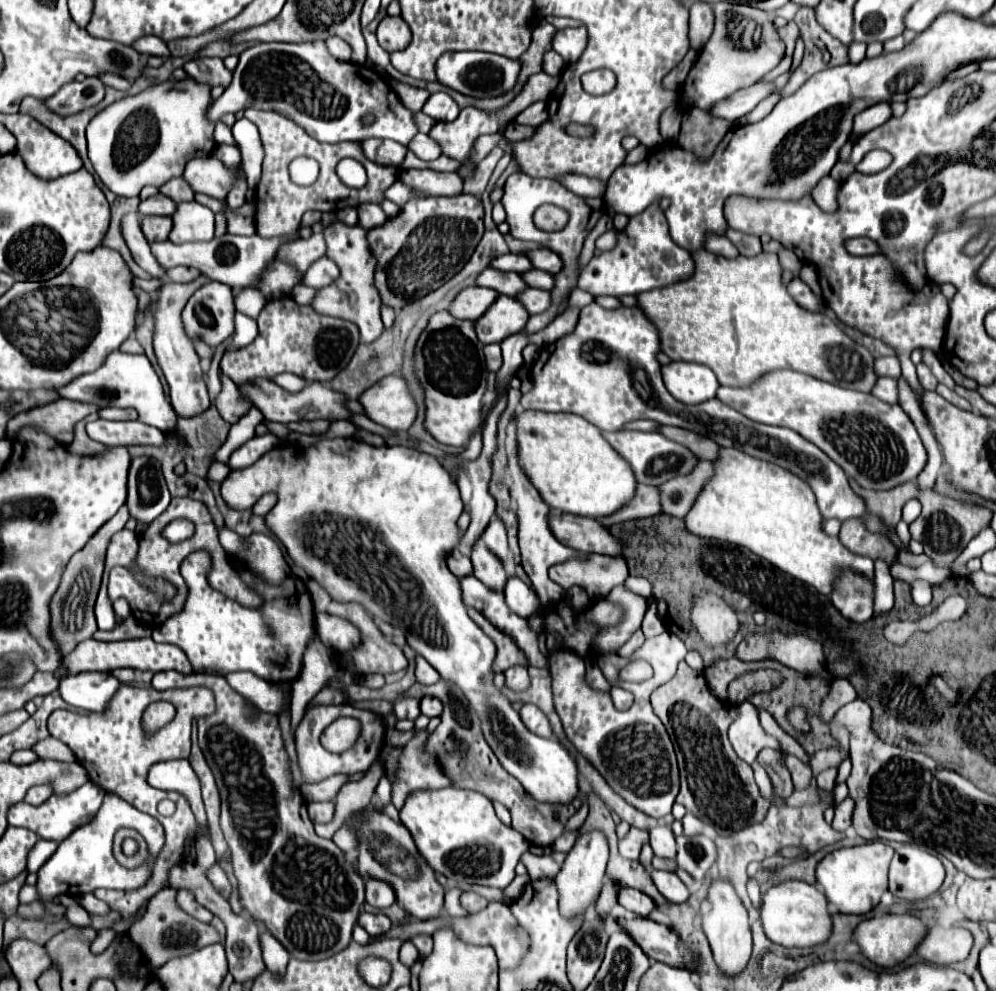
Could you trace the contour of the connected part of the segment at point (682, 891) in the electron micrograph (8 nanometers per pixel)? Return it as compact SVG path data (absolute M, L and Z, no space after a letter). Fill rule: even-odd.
M652 871L652 881L658 887L658 891L672 903L684 903L690 897L688 887L678 879L676 873L668 871Z

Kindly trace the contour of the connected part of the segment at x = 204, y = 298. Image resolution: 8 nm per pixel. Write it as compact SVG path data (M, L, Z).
M208 281L186 303L182 321L190 339L200 337L210 347L234 333L234 297L224 283Z

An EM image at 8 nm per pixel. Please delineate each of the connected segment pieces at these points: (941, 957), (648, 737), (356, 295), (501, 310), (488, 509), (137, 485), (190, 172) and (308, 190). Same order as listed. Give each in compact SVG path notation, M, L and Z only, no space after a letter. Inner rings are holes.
M930 927L916 953L934 965L952 965L968 957L972 949L972 933L962 927Z
M662 633L650 637L638 647L632 657L620 657L618 653L608 653L598 657L598 665L612 687L624 687L634 693L634 705L630 711L616 711L612 699L604 691L596 691L586 683L584 659L572 651L556 651L550 655L550 675L552 675L552 693L554 707L564 725L564 733L578 753L594 765L594 769L606 779L606 783L618 793L628 805L642 811L650 817L664 817L670 813L674 799L678 795L678 765L672 741L650 707L650 693L664 685L674 673L678 663L684 659L684 643L672 635ZM632 659L648 659L654 669L654 677L642 683L628 683L618 679L618 671L628 665Z
M332 223L330 227L324 229L324 239L326 239L326 255L334 259L334 263L340 267L340 277L336 283L322 287L316 293L316 299L312 301L312 307L320 315L332 315L338 319L346 319L358 325L360 329L360 341L362 343L372 343L380 337L384 325L380 319L380 295L376 295L374 287L374 269L376 269L376 259L372 259L372 251L368 251L368 239L366 239L366 229L360 225L346 225L346 223Z
M500 295L500 299L492 303L492 307L482 315L482 319L474 321L474 327L480 343L490 345L502 343L502 339L506 339L508 335L514 335L520 329L524 329L526 323L528 323L526 309L516 299Z
M502 395L502 397L496 401L494 409L490 411L490 415L488 415L488 419L486 419L486 421L488 421L488 437L484 435L484 451L482 451L482 455L480 455L476 461L466 463L466 465L460 469L460 473L456 475L456 477L458 477L456 483L458 483L458 489L460 489L462 501L464 501L464 511L470 515L470 527L464 531L464 535L462 535L462 539L460 539L460 545L458 545L458 549L460 549L464 555L468 555L468 551L472 551L472 543L476 543L476 539L482 537L484 527L488 525L488 521L492 519L494 509L496 509L496 503L494 503L492 495L488 493L490 455L492 455L494 449L496 449L496 421L498 421L500 411L504 411L504 407L506 407L506 395Z
M134 457L128 473L128 509L138 523L152 523L170 503L158 459Z
M216 157L190 159L184 169L184 179L190 183L194 193L206 193L220 201L226 199L240 175L244 175L242 167L230 169Z
M246 109L244 117L250 119L258 127L262 147L264 147L264 173L262 173L262 179L256 187L256 197L260 201L260 209L258 209L258 217L256 217L256 229L258 229L260 237L290 236L297 239L296 227L300 225L300 219L306 211L310 211L310 209L326 211L326 207L330 207L330 211L336 211L336 209L340 209L340 207L336 207L338 201L346 201L348 207L358 207L360 203L366 203L366 201L368 203L380 203L384 199L384 191L394 181L402 181L404 185L408 185L410 189L414 189L418 193L424 193L424 191L416 189L416 185L418 185L416 177L418 175L422 175L422 187L456 187L456 193L460 193L462 185L464 185L464 179L458 173L442 173L442 171L434 171L434 169L422 169L422 173L416 171L416 175L410 175L410 169L398 171L398 179L396 179L394 167L382 167L382 165L368 161L362 155L358 143L350 143L350 141L348 143L334 143L334 145L320 143L320 141L308 137L300 125L296 125L294 121L290 121L284 115L274 113L274 111ZM300 155L312 157L320 163L320 177L310 187L298 187L288 177L288 163ZM344 157L352 157L364 165L364 169L368 173L368 185L366 187L350 189L340 181L340 177L336 175L336 165Z

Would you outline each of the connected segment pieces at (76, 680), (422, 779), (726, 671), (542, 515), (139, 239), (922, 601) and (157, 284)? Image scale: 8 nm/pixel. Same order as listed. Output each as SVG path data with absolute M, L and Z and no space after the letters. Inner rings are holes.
M78 673L60 681L60 695L68 705L86 711L104 711L120 681L112 673Z
M414 731L414 737L402 747L402 755L392 779L392 803L396 809L404 805L410 791L416 789L442 789L450 787L452 779L440 771L434 755L426 749L430 731Z
M736 657L732 659L718 659L712 665L708 665L702 673L706 677L708 687L714 691L714 695L720 701L726 701L726 687L732 679L736 679L742 673L748 671L756 671L756 669L764 669L764 661L752 661L752 663L744 663L738 661Z
M516 447L510 449L508 453L508 465L510 465L510 473L514 477L514 487L512 487L512 499L518 503L518 509L516 509L516 517L518 517L518 541L520 541L520 551L522 551L522 567L526 571L526 575L530 577L538 597L540 597L540 603L542 607L547 605L556 604L565 598L566 592L558 584L548 579L548 569L556 563L562 563L570 557L576 555L574 549L562 545L550 531L548 527L548 505L540 499L538 491L534 489L534 485L528 481L528 477L524 475L524 471L520 469L518 465L518 451Z
M126 213L122 217L122 223L120 223L120 231L122 231L122 237L134 257L134 261L146 269L152 277L166 277L166 271L156 263L156 257L152 255L150 251L150 245L140 229L140 215L138 213Z
M914 581L912 583L912 597L916 605L928 605L932 601L932 585L926 581Z
M135 277L133 280L133 286L142 288L148 293L155 293L162 286L162 281L159 279L145 280Z

